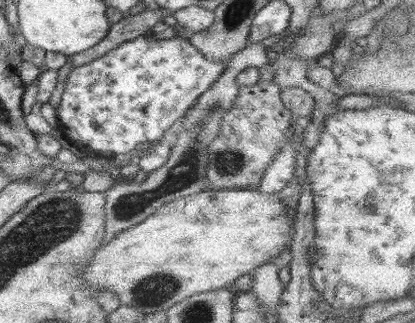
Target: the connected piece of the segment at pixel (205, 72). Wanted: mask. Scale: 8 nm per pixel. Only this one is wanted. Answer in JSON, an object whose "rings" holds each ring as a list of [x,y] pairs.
{"rings":[[[142,35],[123,42],[104,56],[96,57],[90,64],[70,70],[58,107],[61,134],[66,140],[73,140],[74,146],[92,155],[104,156],[107,160],[114,160],[117,154],[134,153],[148,141],[154,144],[163,139],[166,130],[222,76],[226,61],[212,61],[204,57],[185,36],[156,39]]]}

